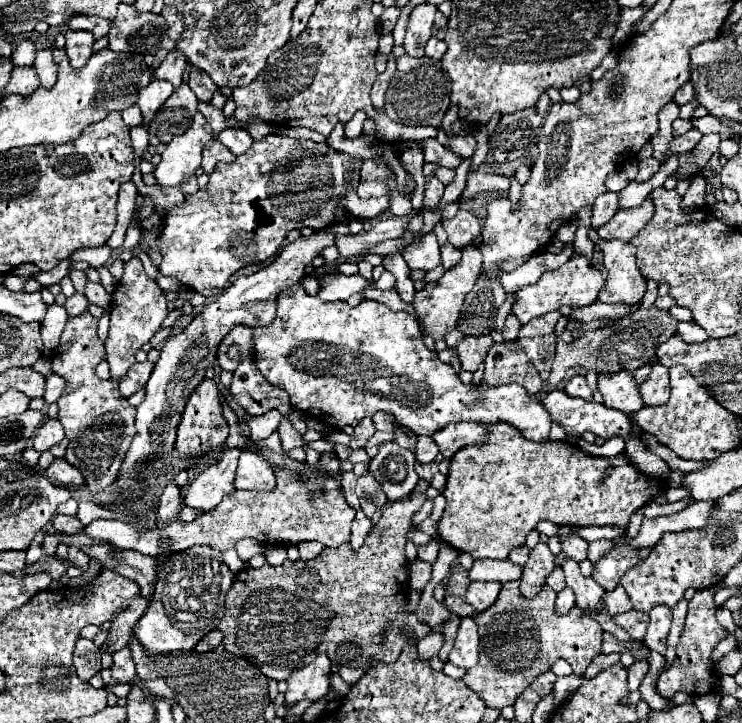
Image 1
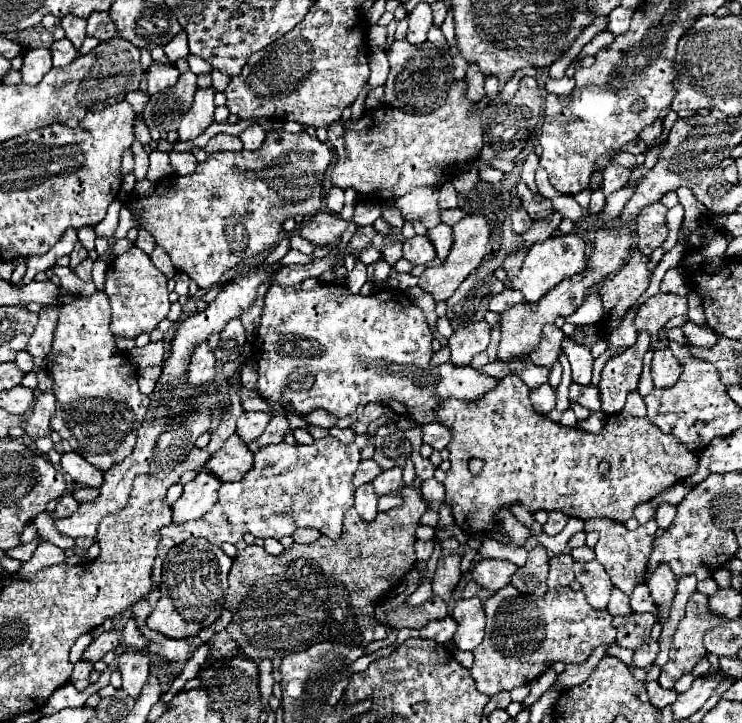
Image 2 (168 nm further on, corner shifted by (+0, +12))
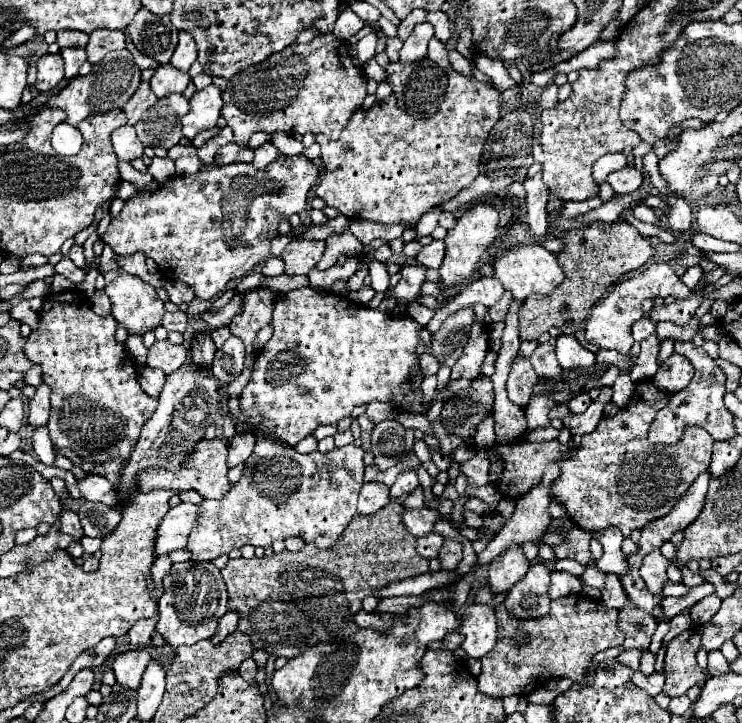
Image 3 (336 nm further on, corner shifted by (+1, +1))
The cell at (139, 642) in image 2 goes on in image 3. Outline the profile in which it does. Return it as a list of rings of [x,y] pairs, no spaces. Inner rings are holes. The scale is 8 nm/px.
[[[154,615],[152,619],[140,619],[130,627],[128,637],[130,637],[130,645],[134,649],[142,649],[142,647],[148,647],[148,645],[162,645],[164,643],[164,639],[156,631],[156,621],[158,621],[158,615]]]

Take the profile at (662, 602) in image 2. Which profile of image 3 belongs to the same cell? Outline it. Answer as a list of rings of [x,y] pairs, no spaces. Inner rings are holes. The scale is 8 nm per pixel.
[[[656,549],[652,553],[648,553],[644,559],[642,559],[642,565],[640,565],[640,577],[646,581],[648,589],[656,595],[662,595],[662,587],[666,583],[666,567],[668,567],[668,559]]]

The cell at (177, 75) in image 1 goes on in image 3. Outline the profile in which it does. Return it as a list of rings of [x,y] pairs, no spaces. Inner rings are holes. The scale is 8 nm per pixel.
[[[180,31],[180,43],[170,59],[170,65],[180,67],[180,71],[188,71],[190,65],[196,61],[196,57],[198,57],[198,49],[192,35],[188,31]]]

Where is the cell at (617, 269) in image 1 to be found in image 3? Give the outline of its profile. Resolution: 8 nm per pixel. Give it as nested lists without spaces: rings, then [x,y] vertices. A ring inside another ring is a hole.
[[[668,263],[650,265],[644,273],[636,275],[628,281],[618,283],[614,287],[614,291],[592,309],[588,325],[586,325],[586,339],[596,347],[616,349],[616,351],[626,355],[634,345],[630,329],[638,319],[644,317],[642,301],[644,299],[656,299],[656,297],[670,297],[672,293],[678,293],[678,299],[682,299],[682,297],[688,297],[692,291],[678,279],[678,275],[674,273],[674,269]]]

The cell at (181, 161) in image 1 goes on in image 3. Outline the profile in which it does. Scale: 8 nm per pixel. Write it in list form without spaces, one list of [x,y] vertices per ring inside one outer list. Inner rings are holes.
[[[208,85],[206,89],[196,91],[190,99],[190,109],[182,119],[184,137],[194,139],[196,133],[216,127],[220,109],[222,109],[222,97],[216,85]]]

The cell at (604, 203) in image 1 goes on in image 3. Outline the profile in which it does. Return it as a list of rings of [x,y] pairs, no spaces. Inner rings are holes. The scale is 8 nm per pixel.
[[[632,163],[626,165],[624,169],[614,171],[614,173],[608,175],[608,183],[616,191],[616,195],[626,195],[626,193],[636,191],[642,185],[642,179],[644,179],[642,171],[638,171],[636,167],[632,167]]]

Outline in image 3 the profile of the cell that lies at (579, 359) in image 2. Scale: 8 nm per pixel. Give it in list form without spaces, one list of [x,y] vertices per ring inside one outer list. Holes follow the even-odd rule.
[[[560,335],[556,339],[556,357],[562,369],[588,369],[596,363],[596,355],[582,347],[574,335]]]

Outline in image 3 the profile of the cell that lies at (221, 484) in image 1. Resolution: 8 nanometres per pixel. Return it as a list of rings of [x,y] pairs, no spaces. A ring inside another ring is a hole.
[[[180,503],[172,507],[156,529],[154,549],[156,555],[166,555],[176,549],[184,549],[188,543],[188,531],[196,523],[198,505],[194,503]]]

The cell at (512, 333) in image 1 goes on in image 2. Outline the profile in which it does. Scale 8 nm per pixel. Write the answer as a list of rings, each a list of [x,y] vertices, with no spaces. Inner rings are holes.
[[[505,288],[505,290],[499,292],[497,296],[493,296],[493,300],[489,302],[489,310],[505,312],[505,310],[509,310],[509,308],[513,308],[515,304],[521,304],[521,302],[523,302],[521,292],[513,290],[513,288]]]

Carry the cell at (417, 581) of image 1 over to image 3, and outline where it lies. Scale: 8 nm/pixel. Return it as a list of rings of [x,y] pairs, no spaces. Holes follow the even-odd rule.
[[[432,531],[432,533],[426,533],[426,535],[418,537],[416,551],[418,551],[420,555],[424,555],[426,559],[434,559],[434,557],[438,557],[442,543],[444,543],[444,537],[442,537],[440,533]]]

